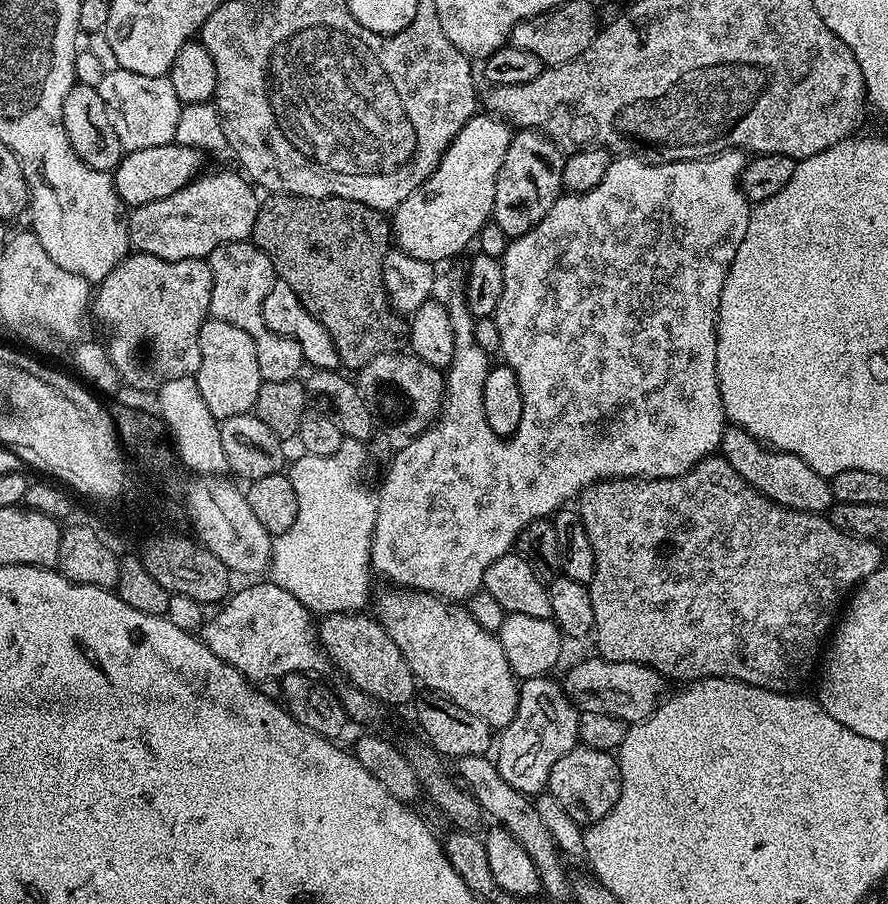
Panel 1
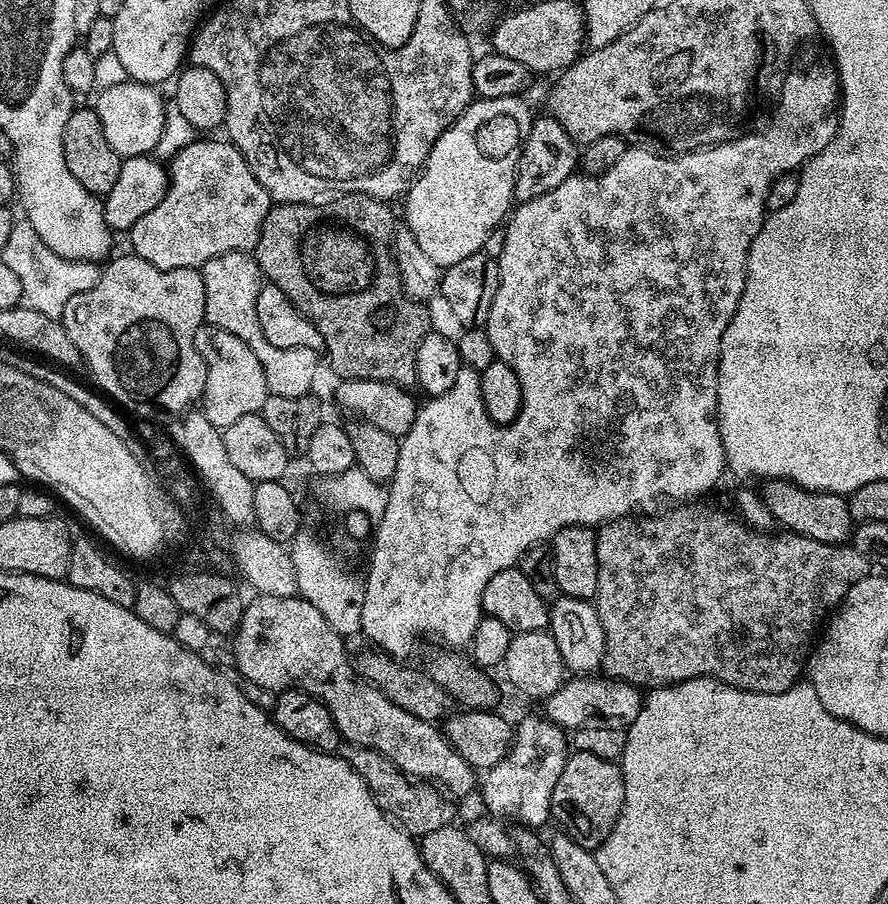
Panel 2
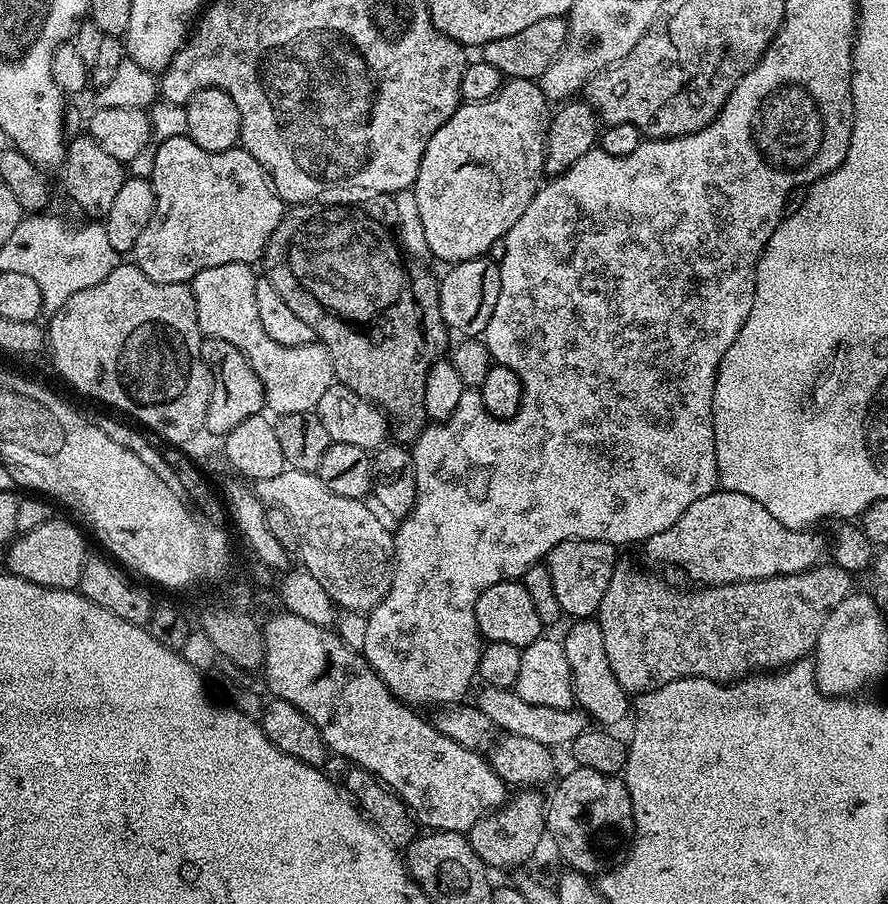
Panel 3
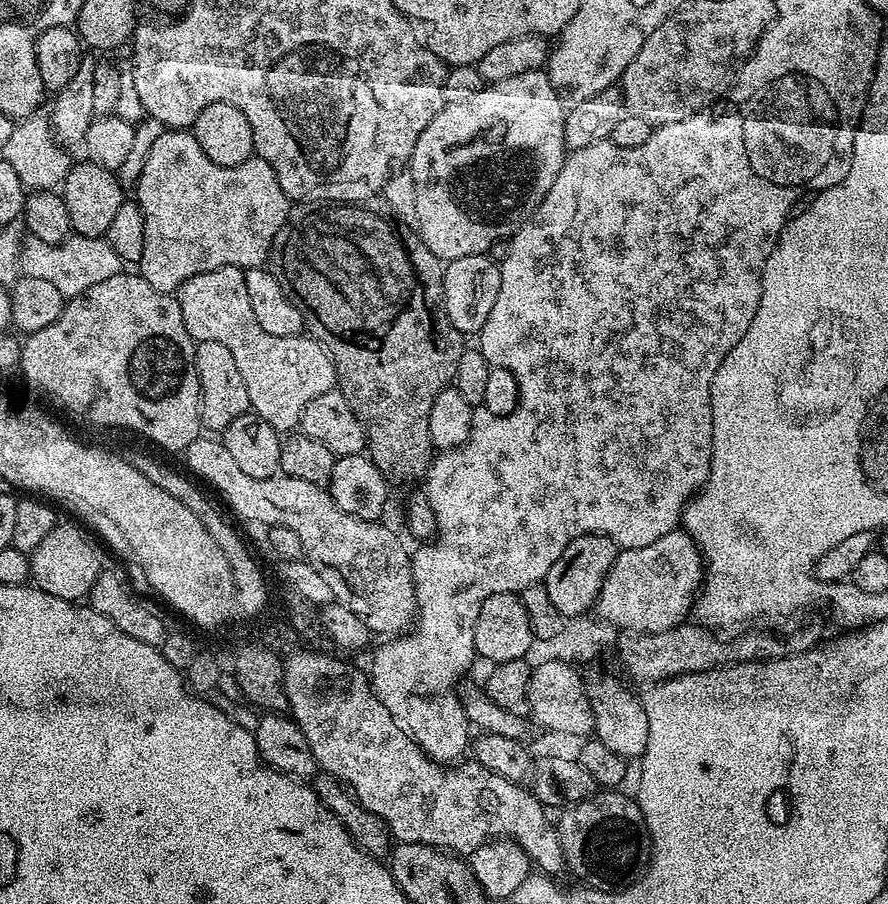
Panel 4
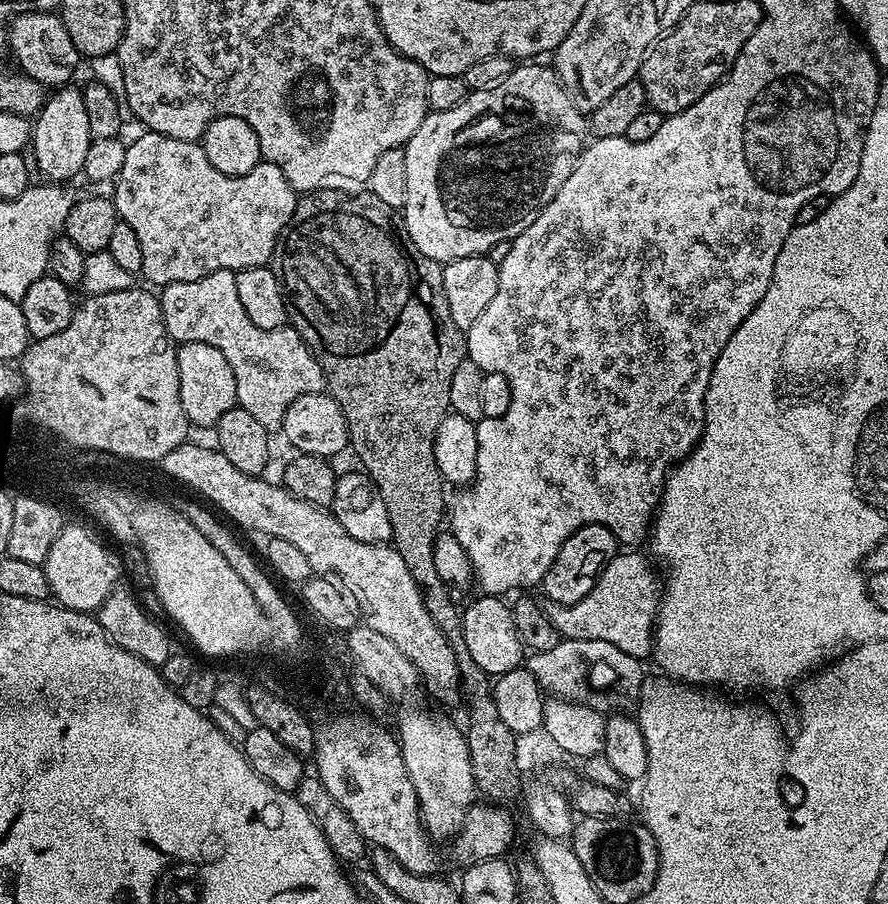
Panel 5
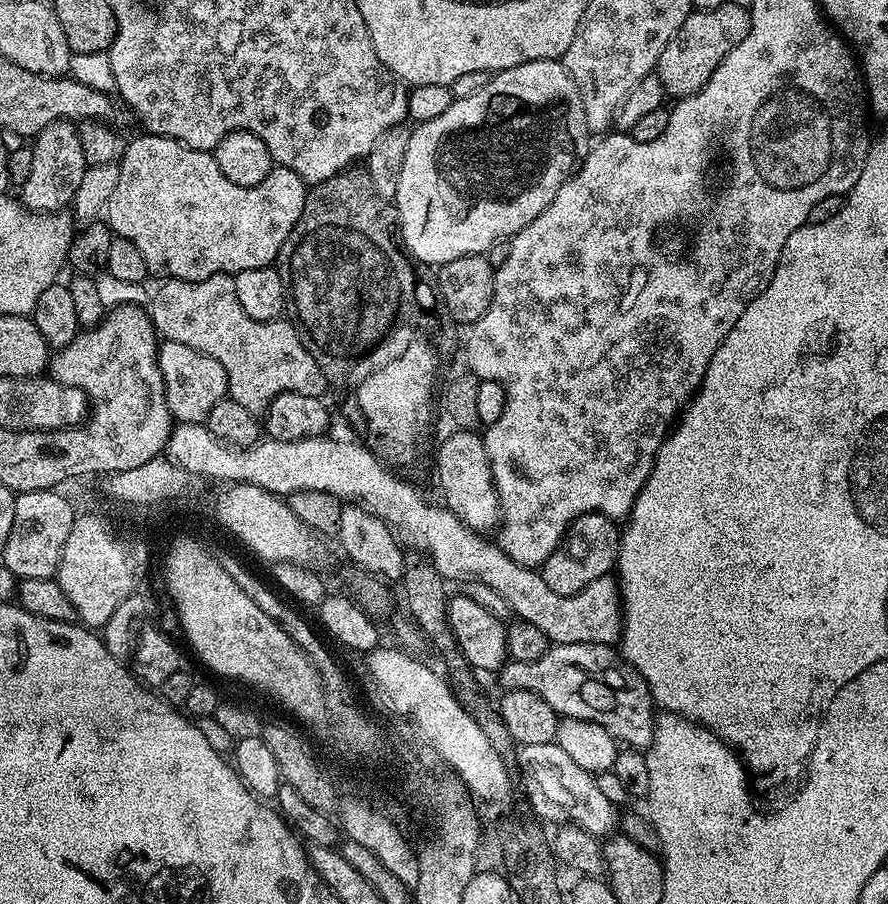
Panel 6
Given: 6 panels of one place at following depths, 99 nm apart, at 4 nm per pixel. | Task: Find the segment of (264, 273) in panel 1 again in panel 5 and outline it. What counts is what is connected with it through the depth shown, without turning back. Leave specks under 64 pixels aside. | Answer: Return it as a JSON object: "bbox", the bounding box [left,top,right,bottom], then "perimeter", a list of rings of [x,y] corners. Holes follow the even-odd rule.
{"bbox":[158,270,325,434],"perimeter":[[[218,270],[194,282],[165,284],[159,289],[158,299],[164,325],[173,341],[206,342],[206,346],[222,350],[226,362],[230,362],[230,370],[234,370],[238,407],[251,414],[269,434],[283,429],[286,410],[290,410],[294,398],[325,391],[324,371],[295,328],[258,330],[258,326],[250,322],[238,299],[236,273]]]}

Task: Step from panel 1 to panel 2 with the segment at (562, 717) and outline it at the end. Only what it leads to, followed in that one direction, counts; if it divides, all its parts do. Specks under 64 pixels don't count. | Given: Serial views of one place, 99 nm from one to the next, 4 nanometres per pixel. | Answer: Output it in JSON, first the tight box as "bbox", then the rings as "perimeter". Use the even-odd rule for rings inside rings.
{"bbox":[482,714,570,830],"perimeter":[[[537,714],[537,716],[528,716],[521,722],[521,724],[517,723],[514,728],[512,748],[508,754],[502,758],[502,762],[498,762],[492,768],[487,769],[482,776],[482,788],[484,784],[484,804],[488,807],[488,809],[486,809],[487,815],[489,817],[503,818],[505,821],[517,820],[517,825],[527,826],[533,830],[540,830],[540,827],[542,827],[544,823],[549,823],[550,813],[552,811],[552,791],[554,790],[554,786],[558,786],[558,777],[562,775],[562,766],[566,763],[569,757],[569,748],[570,740],[566,735],[565,729],[559,728],[554,721],[545,718],[543,715]]]}

